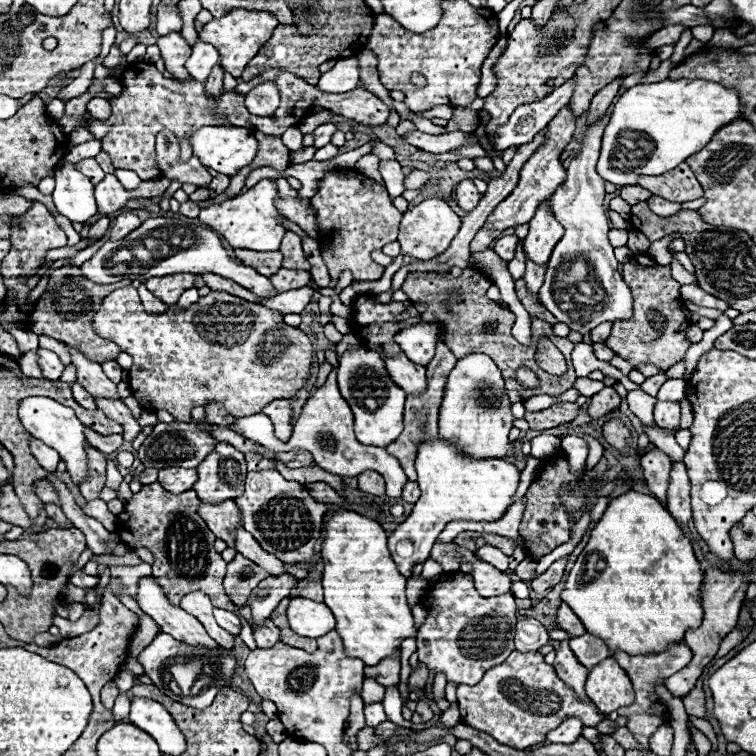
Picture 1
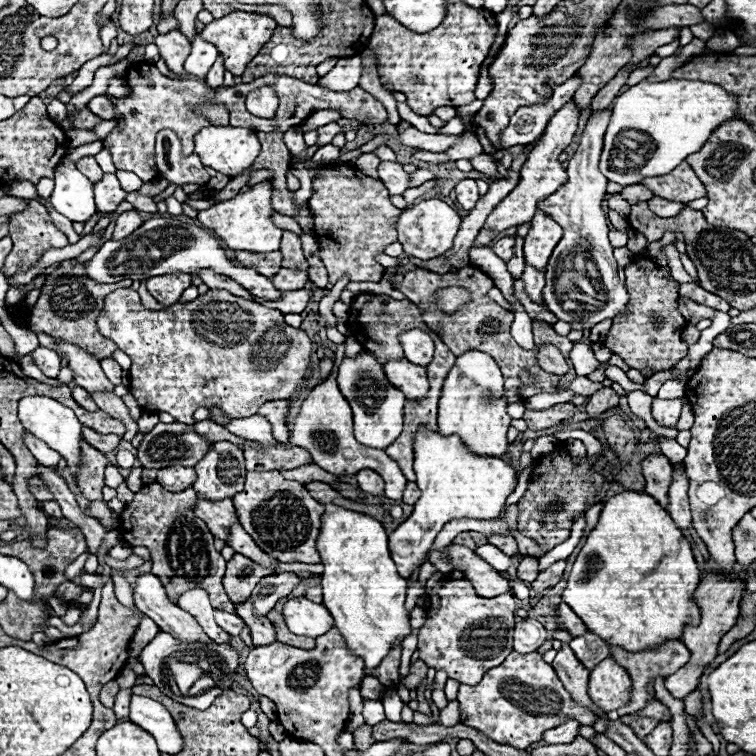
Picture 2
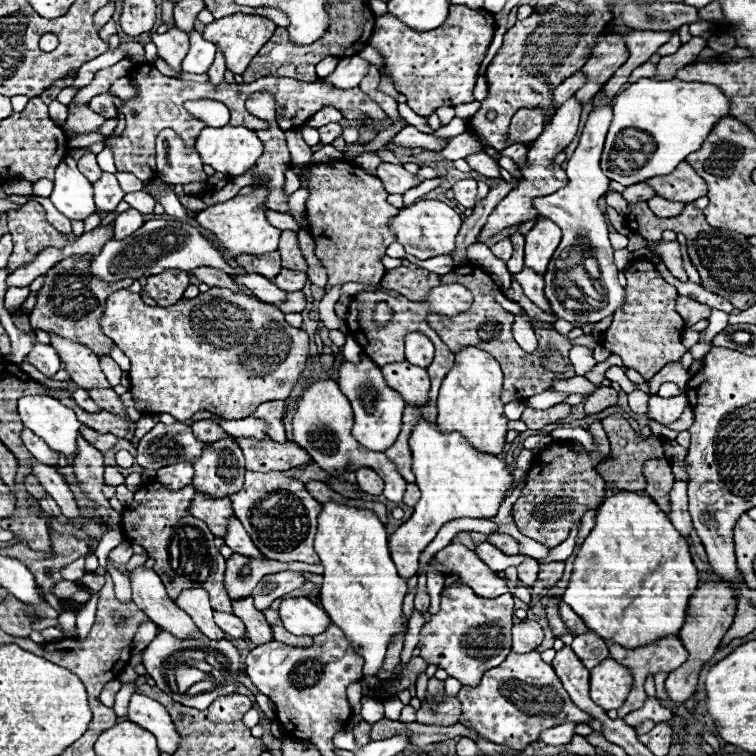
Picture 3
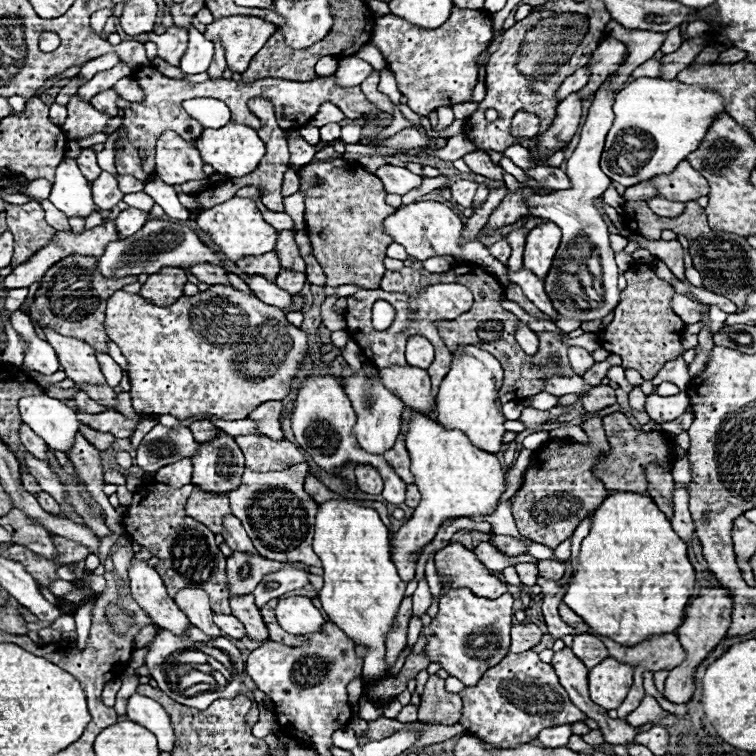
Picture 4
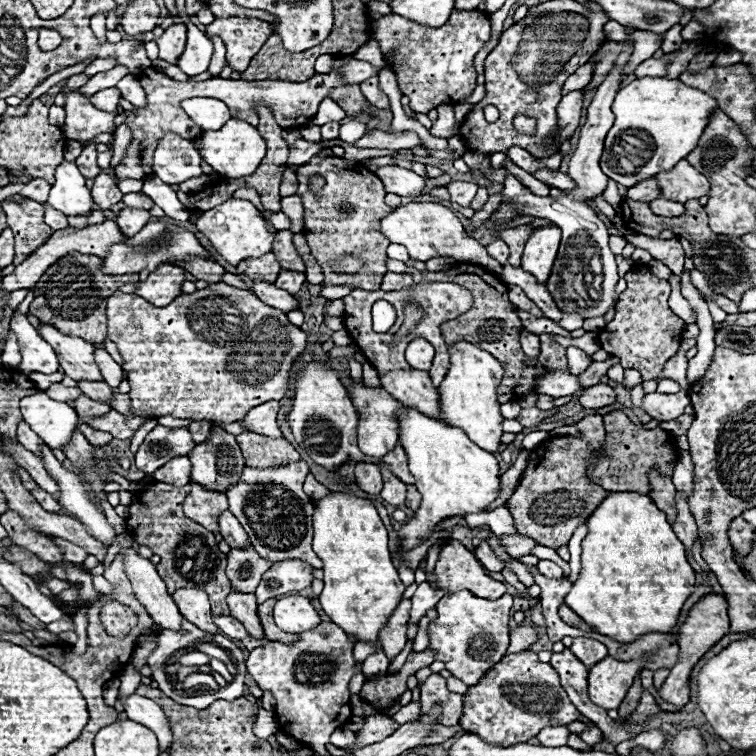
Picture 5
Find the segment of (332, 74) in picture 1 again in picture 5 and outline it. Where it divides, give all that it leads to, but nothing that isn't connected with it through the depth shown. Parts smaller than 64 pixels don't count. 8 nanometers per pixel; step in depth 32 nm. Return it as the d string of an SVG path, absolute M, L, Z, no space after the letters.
M354 58L342 68L344 80L350 84L360 84L372 76L378 76L378 72L380 72L380 68L368 64L368 62L362 62L362 60L354 60Z

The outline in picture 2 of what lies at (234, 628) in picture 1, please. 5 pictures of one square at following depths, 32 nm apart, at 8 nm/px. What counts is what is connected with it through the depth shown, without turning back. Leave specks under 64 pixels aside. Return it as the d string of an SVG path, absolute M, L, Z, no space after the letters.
M214 610L214 618L216 618L216 624L220 628L224 628L224 632L228 632L230 636L240 636L244 622L236 614L224 612L224 610Z

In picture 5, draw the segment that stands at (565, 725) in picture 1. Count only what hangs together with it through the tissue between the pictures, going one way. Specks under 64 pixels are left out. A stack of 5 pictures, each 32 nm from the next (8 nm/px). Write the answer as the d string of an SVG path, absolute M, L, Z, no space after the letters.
M548 726L548 728L542 728L536 738L540 744L566 744L568 734L570 732L566 730L566 726Z

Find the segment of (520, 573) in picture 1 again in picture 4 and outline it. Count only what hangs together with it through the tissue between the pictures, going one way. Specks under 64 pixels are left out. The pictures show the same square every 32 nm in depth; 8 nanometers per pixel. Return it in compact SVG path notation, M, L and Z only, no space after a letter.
M514 564L514 568L516 568L524 586L534 586L536 584L536 574L538 574L536 564Z

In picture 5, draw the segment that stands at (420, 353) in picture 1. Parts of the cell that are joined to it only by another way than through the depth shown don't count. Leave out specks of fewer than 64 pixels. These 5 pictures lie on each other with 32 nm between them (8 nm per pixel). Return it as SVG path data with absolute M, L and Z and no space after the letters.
M416 338L406 348L406 360L412 368L428 370L432 366L432 358L434 358L434 348L424 338Z

